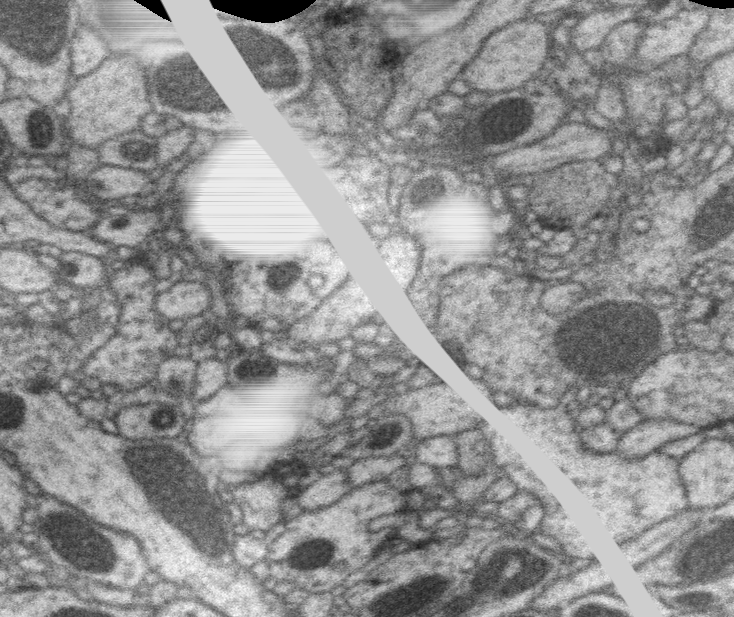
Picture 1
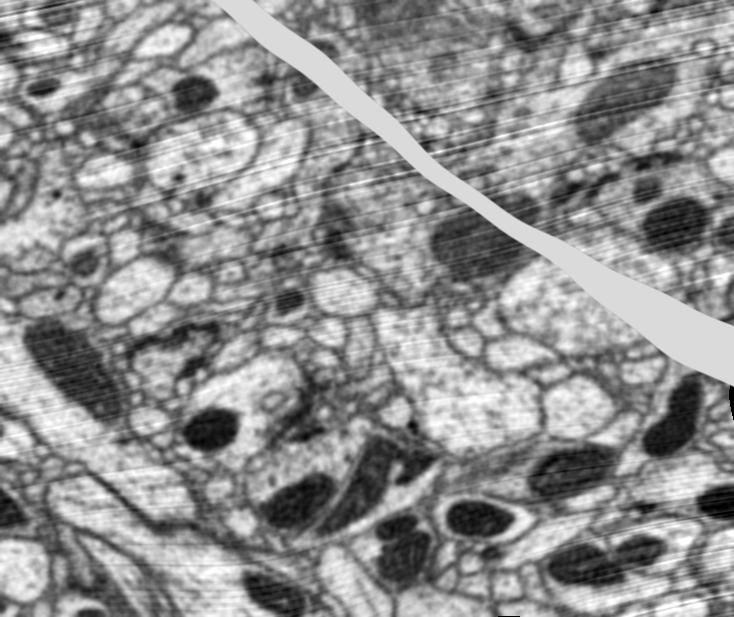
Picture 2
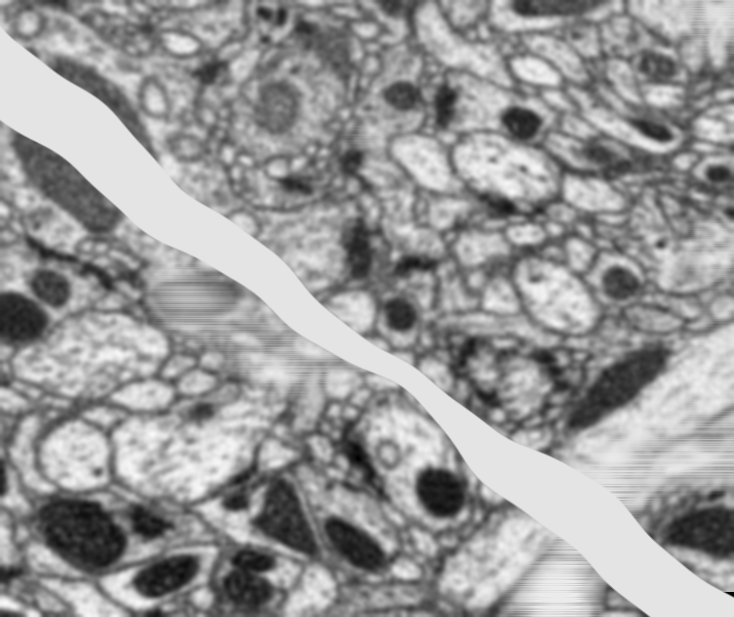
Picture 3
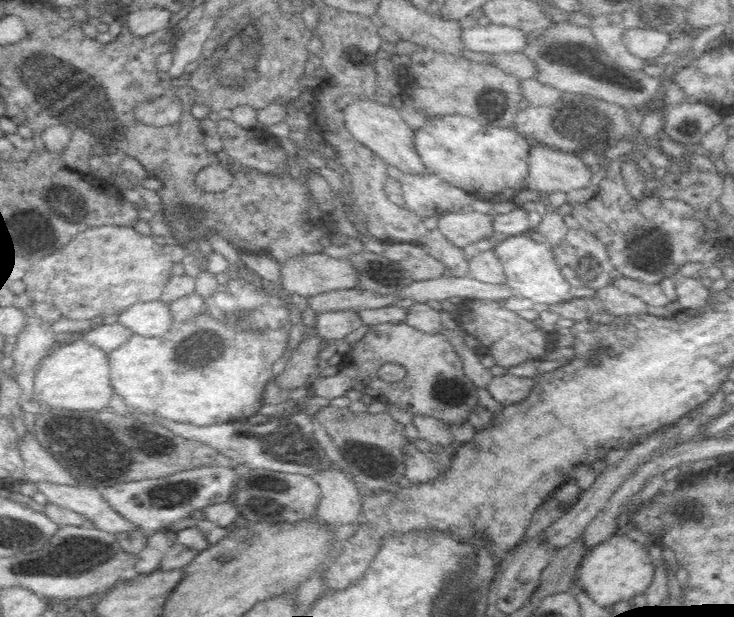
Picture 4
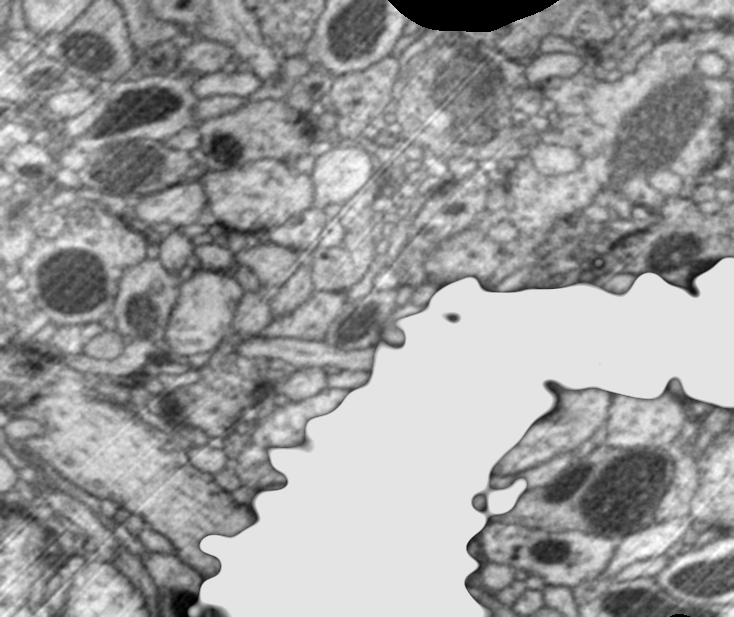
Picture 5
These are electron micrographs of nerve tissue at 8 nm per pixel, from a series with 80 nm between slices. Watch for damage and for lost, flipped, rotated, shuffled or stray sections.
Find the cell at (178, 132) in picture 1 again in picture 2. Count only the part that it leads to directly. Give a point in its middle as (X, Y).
(89, 19)

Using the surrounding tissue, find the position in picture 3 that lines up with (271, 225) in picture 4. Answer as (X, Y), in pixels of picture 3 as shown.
(300, 266)

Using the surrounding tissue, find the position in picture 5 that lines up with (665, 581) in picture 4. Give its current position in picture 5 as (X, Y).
(49, 613)

